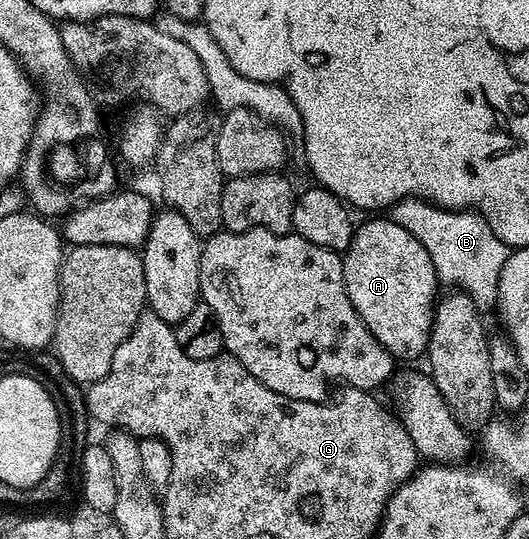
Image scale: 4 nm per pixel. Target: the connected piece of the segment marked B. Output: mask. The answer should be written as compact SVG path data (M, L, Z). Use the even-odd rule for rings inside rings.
M399 200L388 212L404 230L411 232L428 250L432 266L443 285L453 286L465 292L479 310L493 309L498 302L498 279L504 262L510 257L511 249L488 226L483 216L473 210L447 210L437 208L426 200Z

